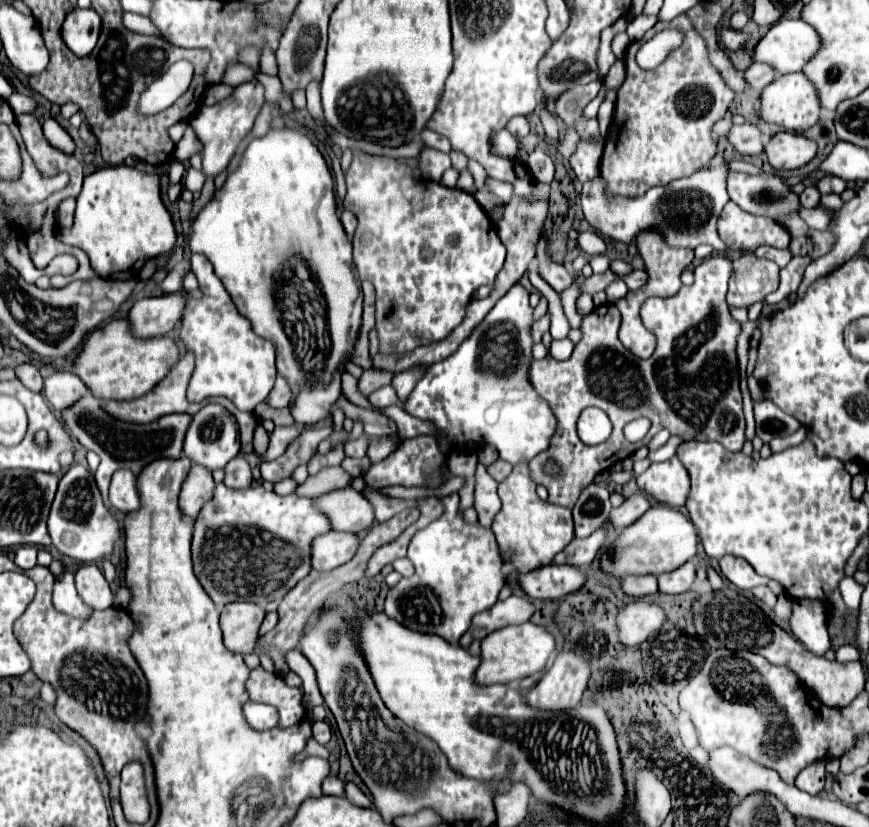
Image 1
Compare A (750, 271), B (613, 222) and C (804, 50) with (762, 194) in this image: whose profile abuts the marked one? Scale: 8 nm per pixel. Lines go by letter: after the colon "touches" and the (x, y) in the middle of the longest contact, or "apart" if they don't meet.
A: apart
B: touches (726, 186)
C: apart

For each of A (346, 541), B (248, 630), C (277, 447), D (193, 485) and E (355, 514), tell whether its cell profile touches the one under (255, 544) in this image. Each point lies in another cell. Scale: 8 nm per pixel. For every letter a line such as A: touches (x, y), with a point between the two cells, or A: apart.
A: touches (311, 547)
B: touches (244, 600)
C: apart
D: touches (205, 501)
E: touches (323, 512)

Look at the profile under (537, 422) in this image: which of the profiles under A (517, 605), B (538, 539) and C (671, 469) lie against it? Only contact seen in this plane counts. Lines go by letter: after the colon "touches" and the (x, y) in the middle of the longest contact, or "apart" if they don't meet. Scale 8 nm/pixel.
A: apart
B: touches (520, 464)
C: apart

